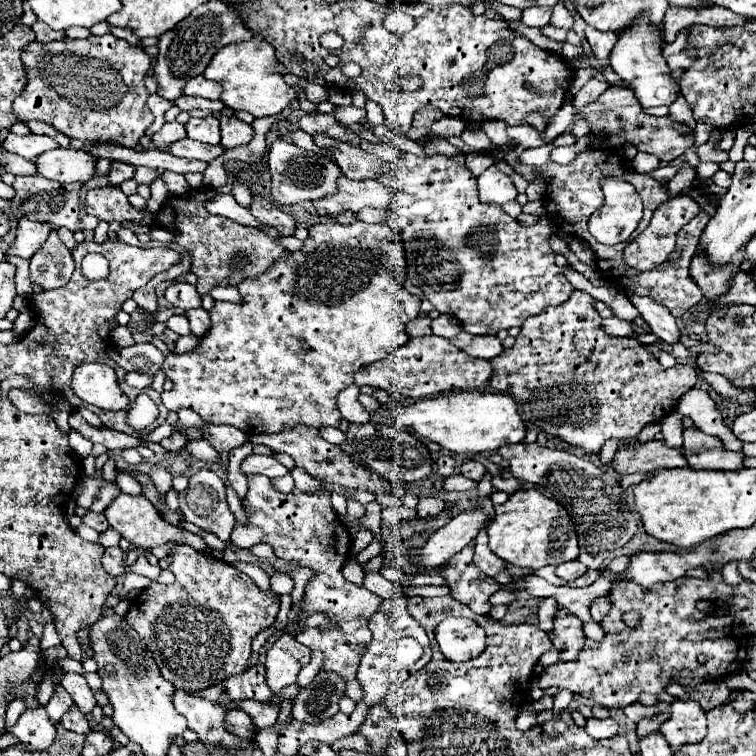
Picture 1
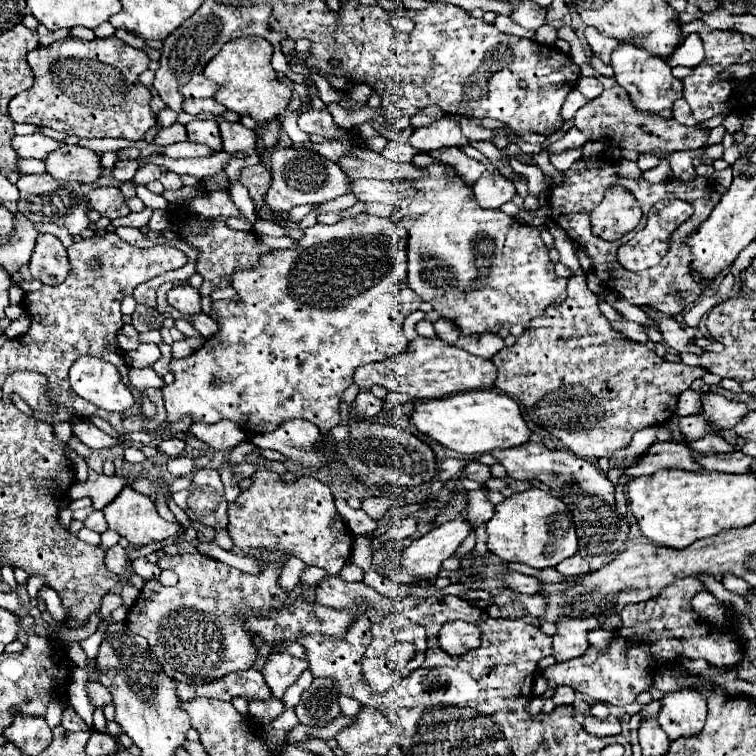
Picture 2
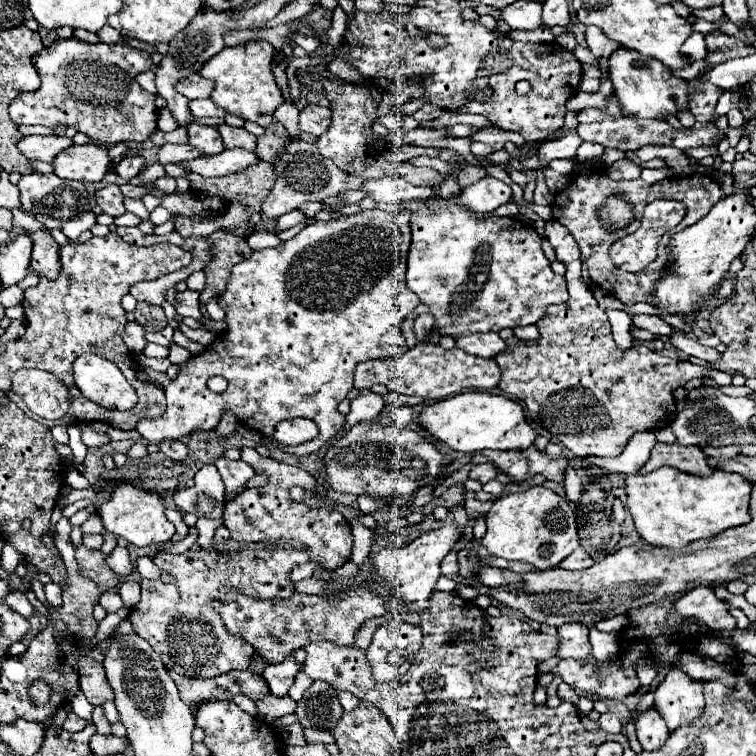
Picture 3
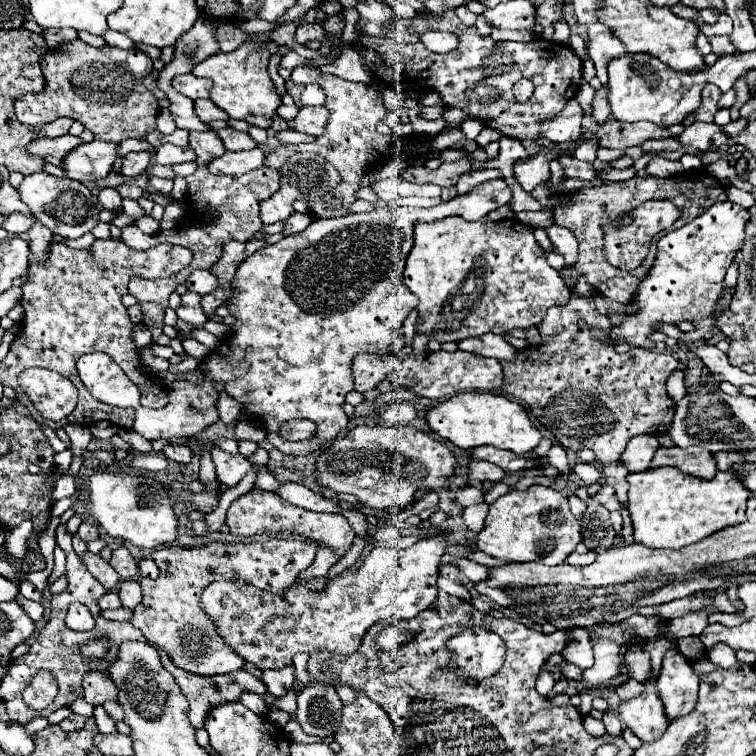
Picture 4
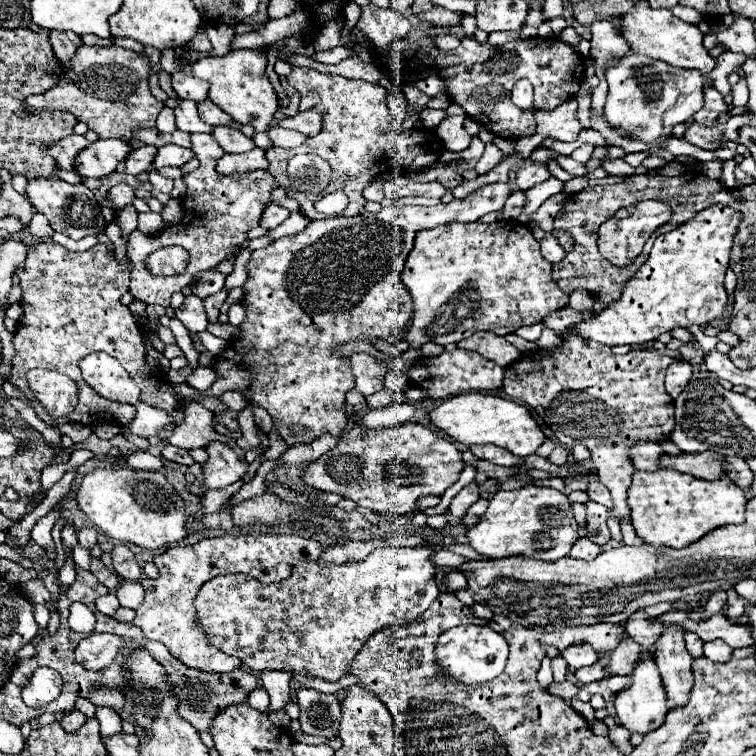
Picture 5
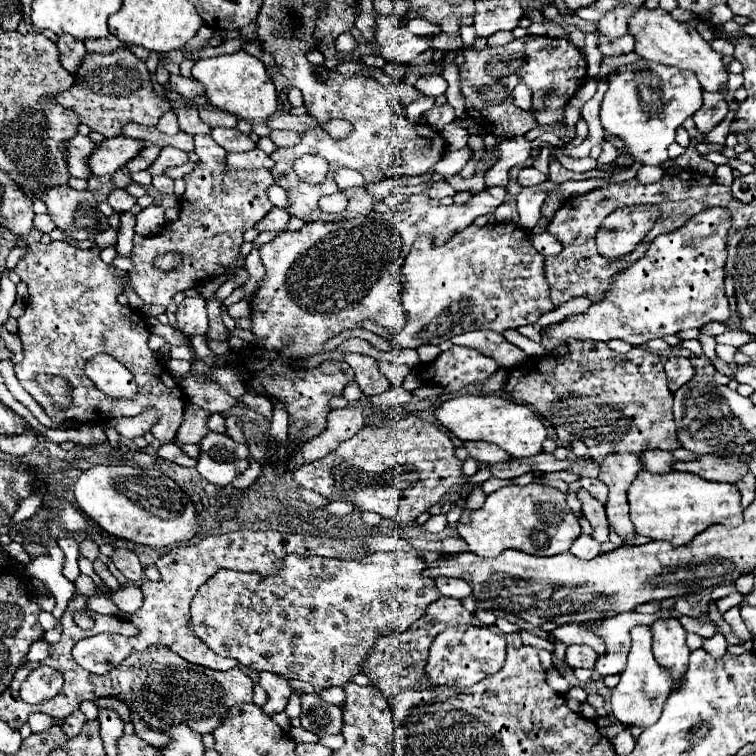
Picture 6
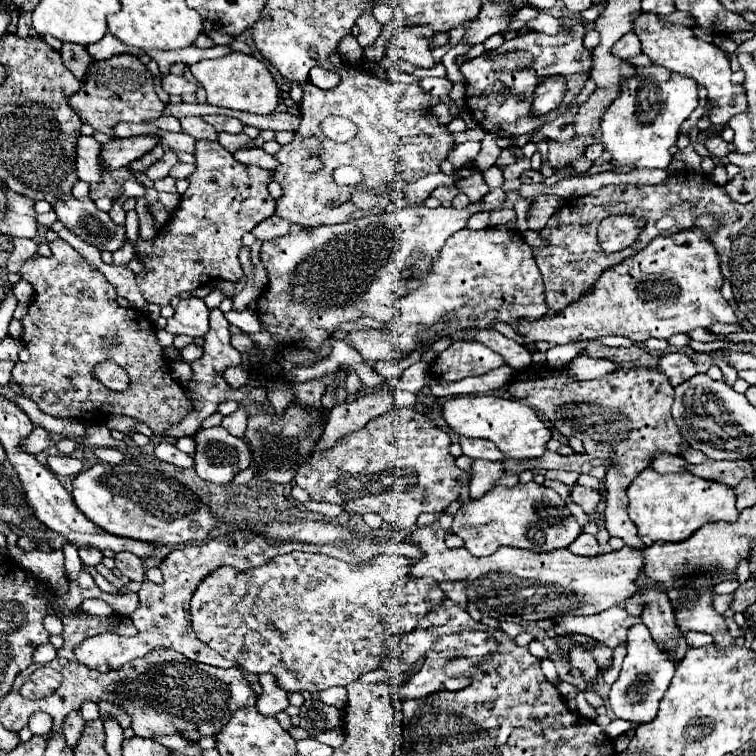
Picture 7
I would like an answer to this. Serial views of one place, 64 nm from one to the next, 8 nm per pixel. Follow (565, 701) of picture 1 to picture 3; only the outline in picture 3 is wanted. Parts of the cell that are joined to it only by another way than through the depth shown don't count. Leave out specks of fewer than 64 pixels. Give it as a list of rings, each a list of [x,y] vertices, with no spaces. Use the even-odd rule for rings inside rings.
[[[562,682],[558,689],[557,689],[557,695],[563,700],[570,703],[573,703],[576,705],[580,699],[580,697],[575,693],[573,688],[569,686],[568,684]]]

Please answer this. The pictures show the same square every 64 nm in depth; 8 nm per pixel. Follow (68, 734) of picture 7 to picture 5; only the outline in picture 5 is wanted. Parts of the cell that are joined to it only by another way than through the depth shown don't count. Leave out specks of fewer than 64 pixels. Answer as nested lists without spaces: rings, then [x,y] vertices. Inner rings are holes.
[[[74,710],[74,712],[68,712],[68,714],[62,718],[60,726],[62,726],[66,732],[76,732],[84,722],[86,722],[86,716],[84,716],[82,712]]]

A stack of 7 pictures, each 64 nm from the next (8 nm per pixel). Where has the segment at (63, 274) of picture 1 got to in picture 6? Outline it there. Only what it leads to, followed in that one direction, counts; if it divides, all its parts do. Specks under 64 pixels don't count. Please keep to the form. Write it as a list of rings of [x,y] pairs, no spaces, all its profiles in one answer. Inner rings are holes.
[[[36,214],[36,218],[34,218],[34,226],[38,228],[38,230],[42,230],[44,234],[48,234],[48,232],[52,232],[56,226],[52,224],[52,218],[50,218],[50,214]]]

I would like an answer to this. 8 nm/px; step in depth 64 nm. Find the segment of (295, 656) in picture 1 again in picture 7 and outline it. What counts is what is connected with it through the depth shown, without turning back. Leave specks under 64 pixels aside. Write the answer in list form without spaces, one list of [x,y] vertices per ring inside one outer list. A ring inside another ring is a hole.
[[[262,674],[260,676],[260,686],[262,686],[262,694],[258,696],[258,712],[264,716],[276,716],[278,712],[282,712],[288,706],[288,698],[286,692],[280,690],[280,686],[276,684],[272,674]]]

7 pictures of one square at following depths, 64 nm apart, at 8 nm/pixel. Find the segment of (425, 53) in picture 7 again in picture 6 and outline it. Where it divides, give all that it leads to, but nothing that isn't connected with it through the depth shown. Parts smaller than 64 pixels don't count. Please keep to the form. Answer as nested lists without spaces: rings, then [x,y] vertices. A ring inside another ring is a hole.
[[[398,14],[392,16],[376,16],[376,36],[374,42],[382,46],[382,57],[392,63],[408,64],[416,56],[422,54],[422,48],[430,48],[432,34],[416,36],[416,34],[402,34],[402,22]]]

